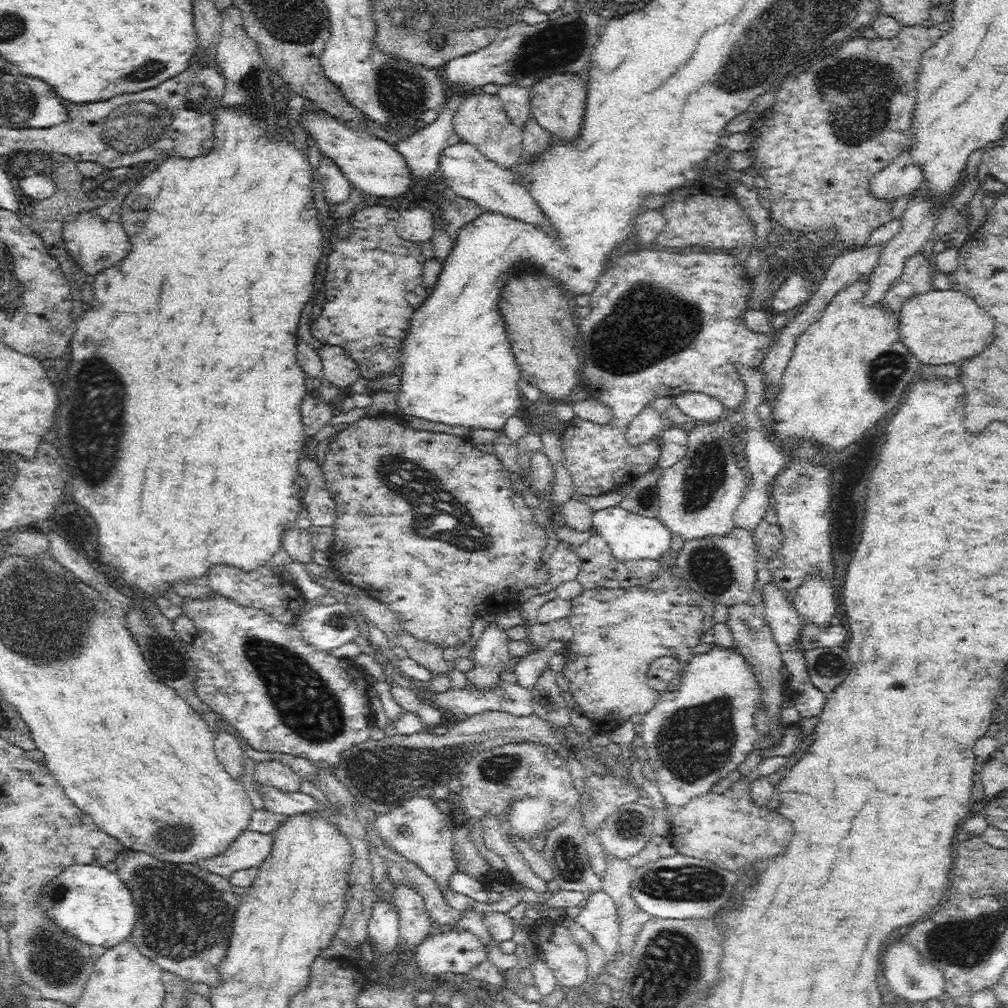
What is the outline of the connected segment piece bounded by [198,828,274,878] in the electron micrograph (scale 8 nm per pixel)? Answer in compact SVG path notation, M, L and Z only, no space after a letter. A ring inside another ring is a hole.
M248 828L230 844L226 854L198 864L214 875L229 878L238 870L259 867L271 852L272 840L273 832L264 833Z

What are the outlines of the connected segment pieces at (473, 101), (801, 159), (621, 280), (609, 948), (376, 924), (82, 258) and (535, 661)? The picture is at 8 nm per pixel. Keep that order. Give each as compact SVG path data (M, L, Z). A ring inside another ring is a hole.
M473 91L458 105L453 118L453 127L459 140L473 144L484 156L496 162L504 169L510 169L522 161L523 132L519 126L512 124L497 94Z
M922 25L904 26L896 37L890 39L869 40L861 34L857 34L852 37L852 40L844 42L834 56L828 56L828 58L824 58L816 64L810 64L810 68L800 72L798 76L782 80L782 84L776 88L776 102L774 102L774 105L762 112L762 116L756 122L753 122L753 125L747 131L752 137L752 144L750 144L749 149L750 155L753 157L752 166L757 174L768 183L766 197L770 204L769 211L772 222L782 226L785 230L789 230L793 236L814 233L816 230L833 230L837 234L838 241L863 246L876 228L895 218L892 215L892 202L875 198L870 192L870 180L874 178L876 172L886 168L894 158L898 158L906 146L911 146L913 110L917 99L917 78L921 68L921 56L934 43L930 38L930 30Z
M648 247L644 250L636 250L634 254L626 253L620 257L614 258L614 260L609 264L606 272L601 274L601 278L598 279L597 287L594 292L590 295L590 316L586 316L584 320L580 320L582 324L578 326L580 332L582 332L582 340L584 340L584 373L585 382L584 385L590 391L592 397L600 400L607 407L612 409L614 416L611 421L604 426L600 424L592 423L591 421L584 421L578 418L574 418L571 421L564 423L563 436L561 438L563 459L568 472L573 480L573 487L575 492L581 495L592 495L600 496L608 493L609 491L620 490L623 486L631 484L632 480L636 479L644 470L644 464L650 464L654 467L657 464L658 458L660 456L660 441L658 439L652 439L648 441L644 446L640 448L632 448L632 446L625 439L626 430L628 425L632 422L632 419L646 406L653 403L656 398L659 397L675 397L691 392L700 392L703 394L708 394L712 398L716 398L722 405L724 405L728 411L735 411L740 408L743 404L746 388L745 383L742 382L737 368L736 363L741 363L744 365L750 365L751 368L760 368L760 364L769 348L774 342L774 338L766 338L768 333L759 333L750 330L745 326L744 315L745 310L748 308L748 300L751 296L752 278L747 276L747 270L745 270L742 265L738 265L736 262L736 257L727 253L706 253L706 252L691 252L687 254L680 254L677 251L668 252L662 247ZM630 450L636 452L636 460L634 462L644 462L644 464L632 464L628 458L630 458Z
M599 891L588 895L587 903L581 906L581 912L575 918L575 922L588 931L598 946L609 954L617 952L620 938L621 924L616 907L608 894Z
M376 900L372 906L368 935L374 940L373 948L384 955L397 949L399 942L399 917L394 902Z
M130 180L120 182L116 188L110 190L113 192L113 197L104 200L100 208L78 212L72 220L66 220L64 223L62 235L64 245L87 274L98 274L100 270L118 264L130 252L130 242L121 223L121 204L129 199L130 188L134 182Z
M552 640L544 648L536 648L530 654L515 660L512 669L517 676L517 683L524 688L533 690L541 672L548 667L548 661L553 655L565 652L565 642Z

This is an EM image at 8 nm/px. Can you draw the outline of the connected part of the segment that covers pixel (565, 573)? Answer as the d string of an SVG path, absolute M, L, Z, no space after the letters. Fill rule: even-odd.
M561 541L558 550L554 551L548 561L549 579L538 588L539 595L558 588L560 584L574 580L580 570L580 561L575 547Z

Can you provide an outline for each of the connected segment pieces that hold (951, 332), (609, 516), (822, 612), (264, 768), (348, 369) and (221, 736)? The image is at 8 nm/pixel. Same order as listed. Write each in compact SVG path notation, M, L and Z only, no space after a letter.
M952 288L918 293L900 308L899 335L922 364L962 364L990 344L994 318L966 293Z
M620 505L604 508L596 515L595 530L608 543L611 553L620 560L656 560L670 548L672 535L670 529L656 517L627 512Z
M810 574L796 590L793 605L805 622L830 624L832 616L836 614L832 583L819 574Z
M278 758L260 760L255 764L255 780L268 788L277 788L284 792L298 792L301 778L289 765Z
M323 344L318 350L323 366L323 379L341 389L350 388L360 378L358 363L341 346Z
M216 728L214 730L214 750L226 772L240 779L245 765L245 752L240 747L240 740L224 729Z

